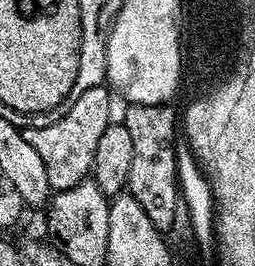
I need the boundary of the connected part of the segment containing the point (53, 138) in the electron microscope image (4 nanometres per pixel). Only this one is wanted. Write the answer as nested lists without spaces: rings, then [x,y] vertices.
[[[105,84],[91,86],[76,100],[75,106],[59,122],[51,122],[51,126],[38,128],[22,128],[23,138],[43,158],[43,166],[47,169],[47,182],[53,192],[71,190],[71,186],[79,186],[81,180],[90,179],[95,162],[95,145],[103,135],[103,130],[111,123],[109,116],[113,112],[113,100],[110,89]]]

